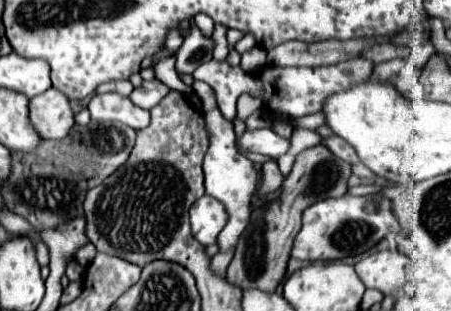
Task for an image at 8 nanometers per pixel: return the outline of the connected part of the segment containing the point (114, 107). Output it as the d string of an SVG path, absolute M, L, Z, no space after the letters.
M117 93L93 95L89 101L93 121L121 121L133 129L143 129L149 123L149 111L133 105L127 97Z

